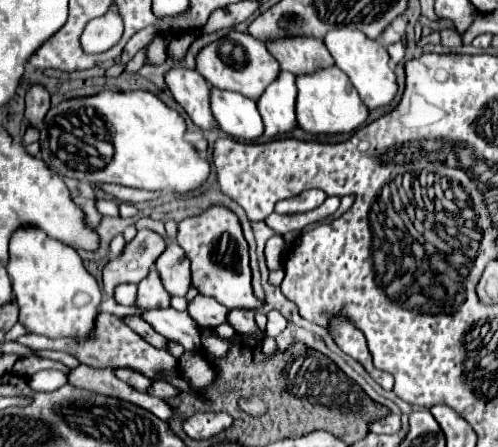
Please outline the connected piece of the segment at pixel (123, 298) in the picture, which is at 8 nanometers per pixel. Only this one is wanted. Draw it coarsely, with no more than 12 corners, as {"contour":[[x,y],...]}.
{"contour":[[120,285],[114,299],[122,305],[132,305],[136,297],[136,285]]}

